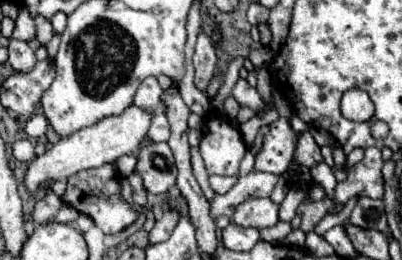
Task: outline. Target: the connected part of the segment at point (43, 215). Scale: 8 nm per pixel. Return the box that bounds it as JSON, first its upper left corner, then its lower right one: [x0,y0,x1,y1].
[30,192,62,224]

